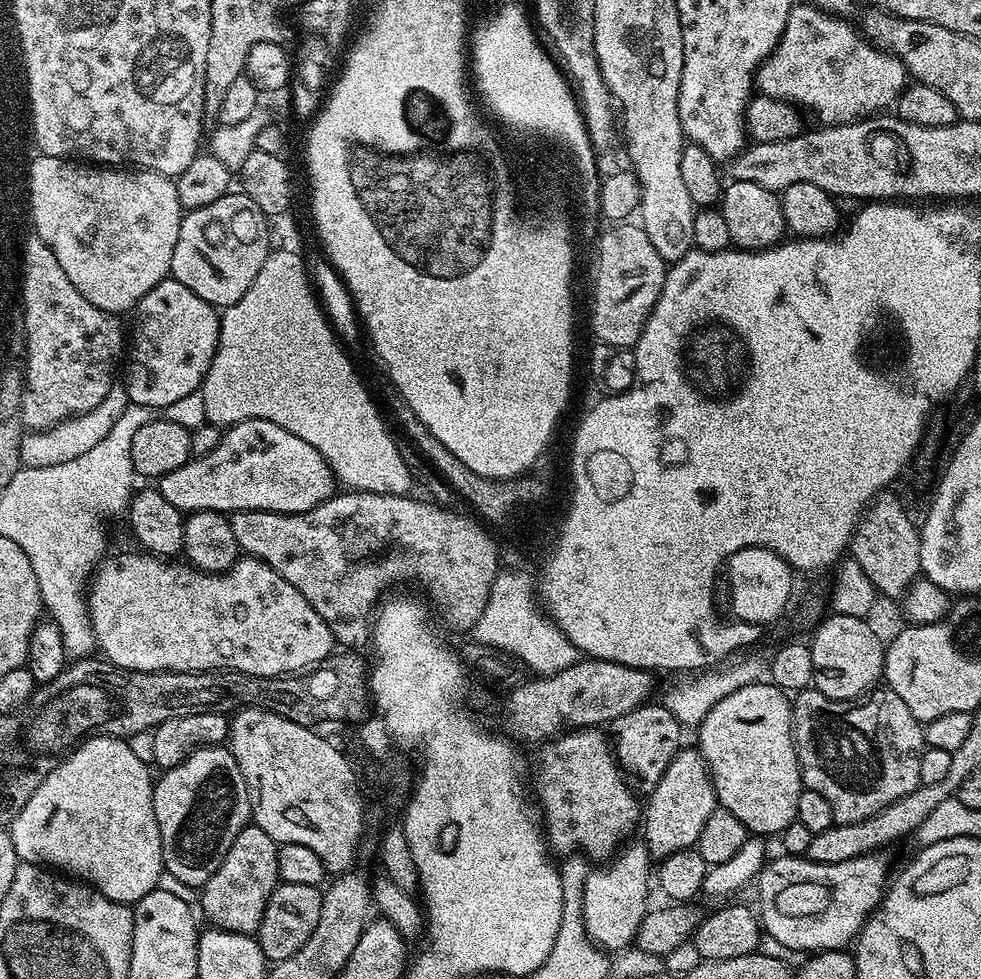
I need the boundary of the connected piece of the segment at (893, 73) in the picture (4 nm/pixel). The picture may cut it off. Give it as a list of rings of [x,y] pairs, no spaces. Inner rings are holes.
[[[808,2],[797,3],[776,48],[760,65],[755,87],[776,100],[813,108],[824,126],[850,124],[887,109],[887,104],[895,105],[906,87],[904,64],[856,32],[839,15],[813,8]]]

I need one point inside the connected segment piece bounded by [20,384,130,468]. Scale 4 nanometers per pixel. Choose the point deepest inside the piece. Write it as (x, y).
(68, 439)

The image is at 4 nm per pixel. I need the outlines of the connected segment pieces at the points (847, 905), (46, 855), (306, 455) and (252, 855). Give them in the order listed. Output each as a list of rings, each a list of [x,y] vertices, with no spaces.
[[[879,851],[867,852],[864,856],[855,856],[837,864],[819,864],[804,856],[781,854],[765,863],[755,881],[754,887],[760,891],[758,919],[763,931],[767,935],[769,932],[784,948],[793,948],[803,954],[844,950],[860,935],[865,920],[879,905],[889,880],[888,860]]]
[[[105,734],[89,735],[87,739],[77,744],[59,763],[53,766],[47,778],[34,790],[30,802],[26,802],[26,806],[22,806],[22,810],[13,815],[10,821],[10,835],[14,842],[14,850],[17,857],[24,862],[43,862],[48,866],[57,864],[60,867],[57,869],[61,873],[71,874],[73,877],[91,884],[106,898],[129,906],[136,905],[142,897],[156,889],[159,876],[164,872],[162,838],[158,830],[158,822],[154,818],[154,798],[152,797],[154,776],[148,773],[147,767],[149,768],[149,765],[146,763],[146,760],[134,752],[127,739]]]
[[[243,420],[231,425],[221,435],[218,446],[205,456],[189,459],[178,470],[159,477],[158,490],[181,514],[198,511],[216,511],[225,514],[242,510],[266,510],[267,512],[309,512],[322,502],[337,495],[338,481],[331,464],[310,442],[302,442],[298,434],[274,426],[274,422],[265,420]]]
[[[250,822],[240,831],[238,838],[234,838],[230,850],[226,850],[226,858],[202,886],[198,908],[202,916],[204,911],[209,920],[207,923],[213,928],[252,934],[259,929],[266,902],[279,883],[278,845],[266,830]]]

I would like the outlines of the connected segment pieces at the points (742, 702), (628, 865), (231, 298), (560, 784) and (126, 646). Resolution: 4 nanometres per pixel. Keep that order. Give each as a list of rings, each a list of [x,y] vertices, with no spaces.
[[[757,682],[726,694],[726,698],[722,698],[722,702],[718,702],[718,706],[714,706],[710,714],[706,714],[706,718],[698,726],[698,732],[698,751],[708,766],[708,775],[712,778],[719,807],[734,814],[738,822],[748,827],[749,833],[772,838],[784,832],[786,826],[796,818],[798,794],[802,790],[800,763],[792,737],[792,700],[784,689],[777,688],[771,682]]]
[[[629,843],[611,862],[593,867],[584,880],[584,929],[588,931],[588,936],[595,944],[612,954],[615,954],[619,948],[624,948],[627,944],[631,945],[635,941],[636,931],[646,911],[644,899],[648,896],[650,857],[643,843],[631,844]]]
[[[233,190],[227,196],[218,198],[218,202],[210,202],[210,206],[193,208],[183,213],[178,230],[178,242],[174,246],[171,279],[182,282],[194,294],[212,305],[217,310],[229,308],[258,278],[258,270],[262,270],[262,262],[266,262],[270,247],[268,245],[268,220],[265,212],[258,208],[243,191]]]
[[[599,727],[565,731],[551,742],[545,743],[548,745],[541,750],[540,761],[536,764],[536,800],[544,815],[542,832],[546,837],[547,847],[553,853],[583,854],[592,862],[611,861],[629,839],[627,836],[635,828],[637,831],[642,820],[641,801],[639,804],[635,794],[628,789],[629,781],[616,762],[609,737],[600,732],[603,731]]]
[[[156,554],[140,555],[144,556],[109,555],[95,569],[90,580],[90,591],[86,596],[86,611],[88,619],[92,621],[92,633],[96,636],[99,651],[103,653],[108,663],[115,667],[127,669],[128,672],[215,673],[217,670],[223,670],[225,673],[240,672],[242,675],[252,676],[287,676],[292,673],[303,673],[313,666],[323,665],[328,657],[333,655],[332,631],[328,629],[326,622],[318,614],[318,610],[314,610],[314,606],[310,606],[310,602],[306,602],[306,598],[302,598],[302,594],[298,594],[298,590],[294,590],[294,586],[290,586],[290,582],[286,582],[286,578],[282,578],[282,574],[278,574],[278,570],[274,570],[266,562],[257,560],[254,556],[245,555],[243,558],[237,559],[229,570],[219,573],[200,571],[188,562],[182,562],[182,564],[176,564],[180,562],[165,562]]]

